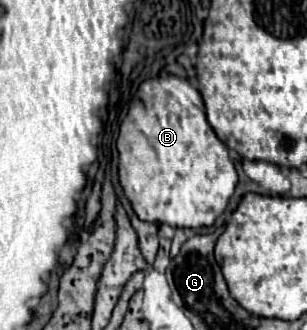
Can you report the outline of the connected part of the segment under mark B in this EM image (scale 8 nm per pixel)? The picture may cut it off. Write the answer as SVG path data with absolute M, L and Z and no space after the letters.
M168 75L164 79L144 81L130 105L130 111L120 125L116 147L120 153L120 183L134 213L142 221L164 223L170 227L210 227L226 209L238 183L238 173L228 147L216 137L214 129L206 121L198 89L194 89L186 79Z

